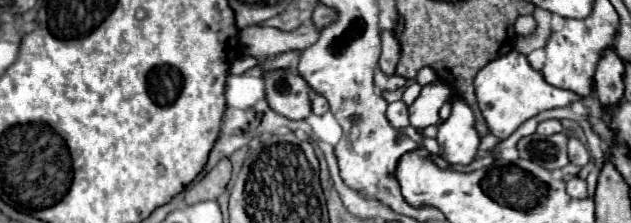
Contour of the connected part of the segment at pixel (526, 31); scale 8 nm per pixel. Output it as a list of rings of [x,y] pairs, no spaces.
[[[520,16],[514,24],[514,30],[518,36],[530,36],[536,30],[536,22],[532,16]]]

